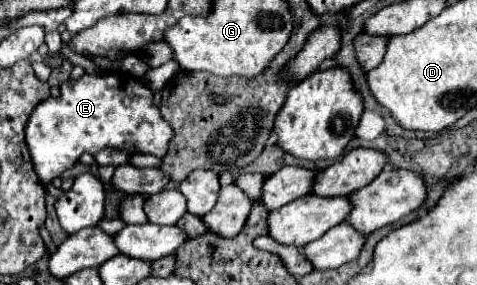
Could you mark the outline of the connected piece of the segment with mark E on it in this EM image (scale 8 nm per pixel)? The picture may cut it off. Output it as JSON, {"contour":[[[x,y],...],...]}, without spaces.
{"contour":[[[110,71],[110,73],[100,73],[98,77],[94,75],[82,75],[78,81],[66,81],[62,83],[62,95],[48,97],[42,101],[30,115],[28,125],[26,125],[26,143],[34,161],[34,169],[40,177],[42,183],[50,183],[54,177],[70,169],[84,151],[88,153],[98,153],[104,147],[114,147],[114,149],[128,149],[128,151],[138,151],[138,153],[150,153],[156,157],[164,157],[168,151],[168,143],[174,135],[172,127],[162,119],[160,109],[152,103],[152,93],[140,81],[138,77],[126,73],[126,71]]]}

